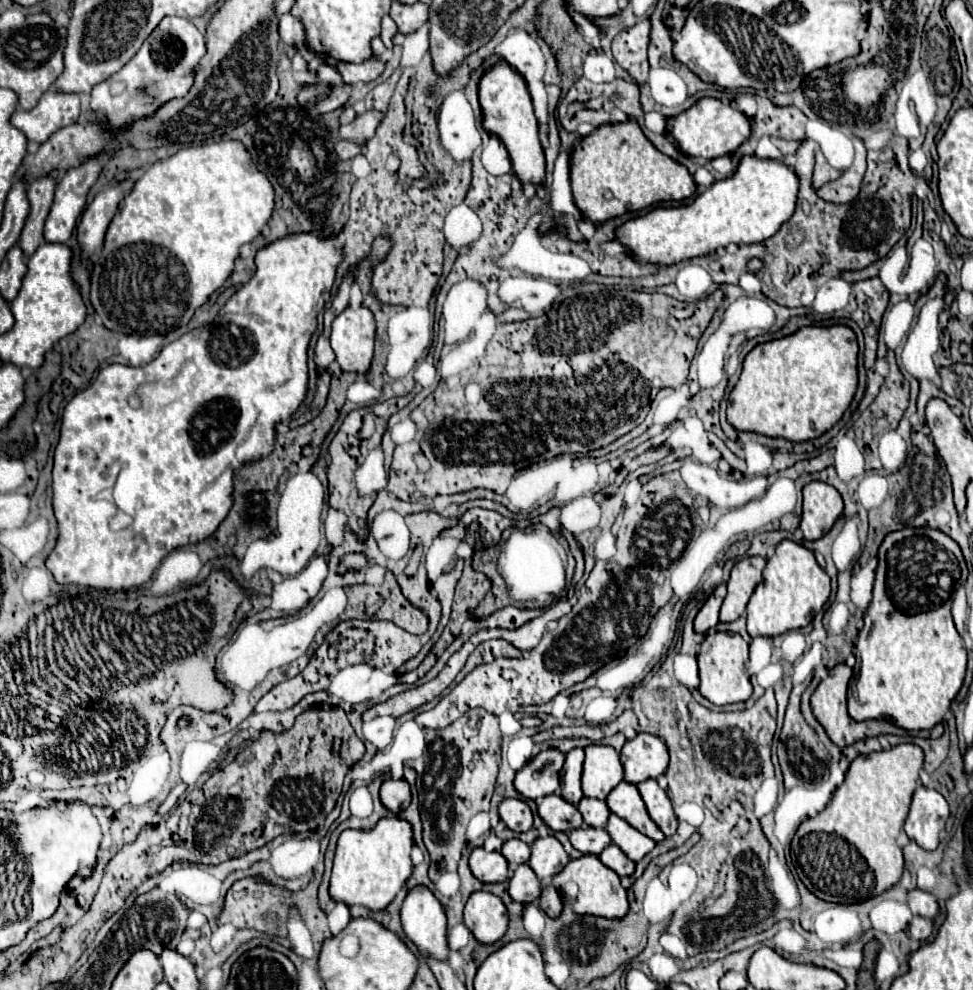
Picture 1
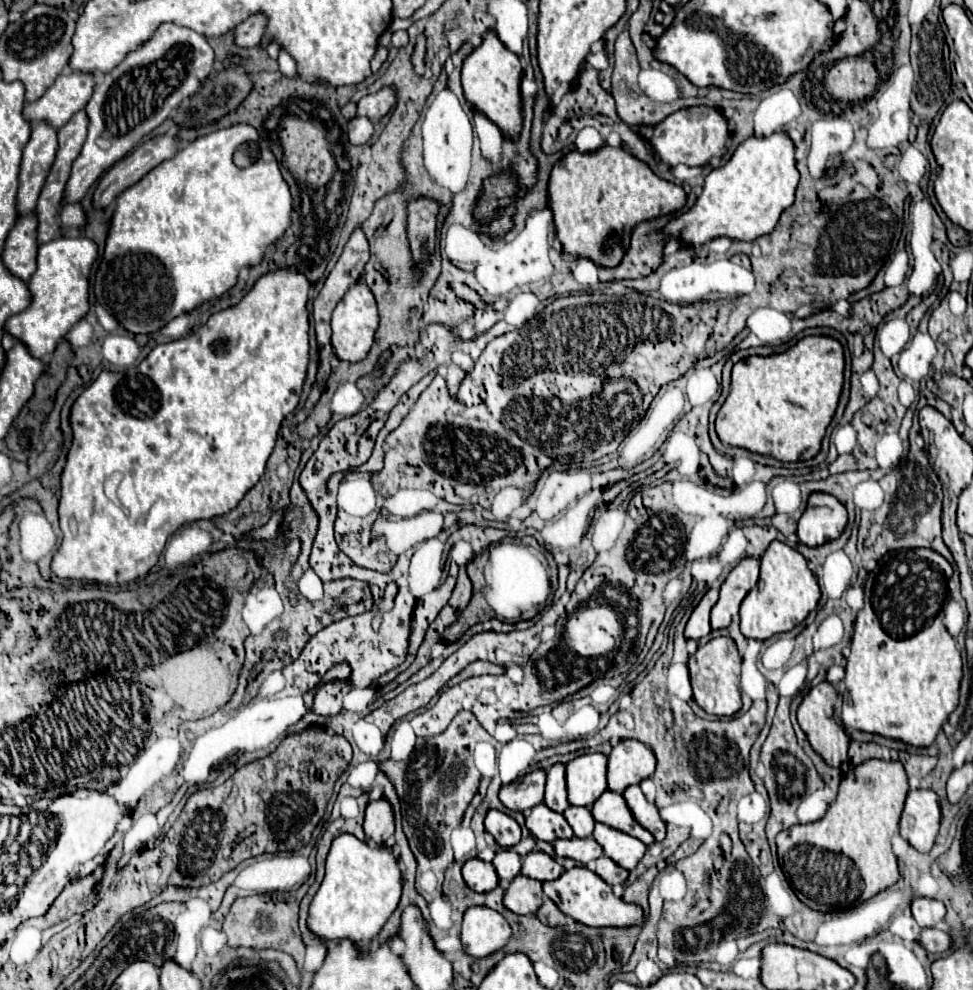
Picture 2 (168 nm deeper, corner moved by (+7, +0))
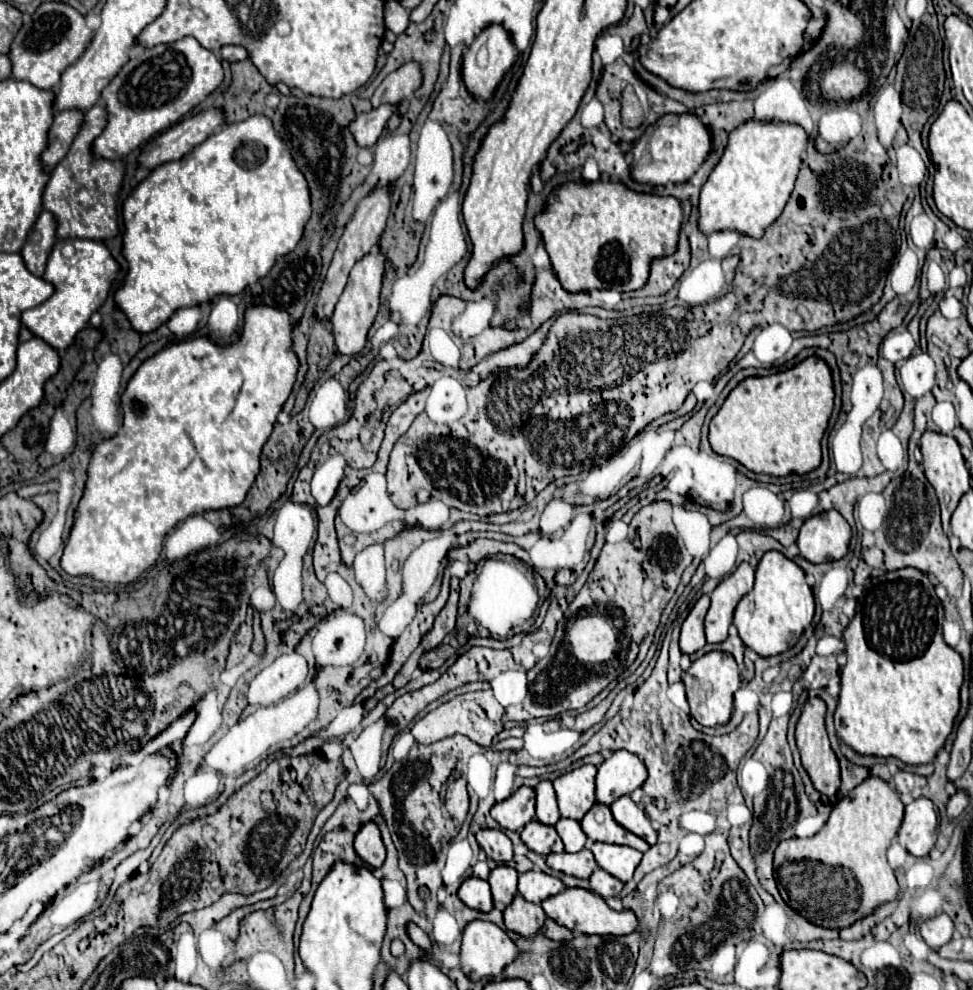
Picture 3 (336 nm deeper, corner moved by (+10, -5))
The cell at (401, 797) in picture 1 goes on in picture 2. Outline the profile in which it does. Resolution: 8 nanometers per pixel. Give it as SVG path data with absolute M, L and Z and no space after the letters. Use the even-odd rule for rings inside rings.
M384 797L368 803L364 817L364 831L376 845L378 843L390 845L388 841L392 841L390 837L394 835L394 811Z

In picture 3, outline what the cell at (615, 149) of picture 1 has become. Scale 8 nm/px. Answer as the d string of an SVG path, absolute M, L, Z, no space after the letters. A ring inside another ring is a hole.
M597 180L593 184L565 184L563 188L555 190L551 196L549 196L549 204L545 208L545 212L541 212L537 218L535 218L535 228L539 230L541 234L541 240L543 240L543 246L551 258L551 264L553 264L553 272L555 276L559 278L561 286L567 290L567 292L589 292L593 288L597 290L609 290L609 288L615 288L619 292L633 292L633 290L639 290L645 286L647 278L649 278L649 270L651 270L651 262L659 260L659 258L665 258L665 256L671 256L675 250L677 250L677 242L679 242L679 232L681 232L681 222L683 222L683 210L681 210L681 202L677 198L671 198L671 196L649 196L649 194L637 194L637 192L631 192L629 188L625 188L623 184L619 182L609 182L609 180Z

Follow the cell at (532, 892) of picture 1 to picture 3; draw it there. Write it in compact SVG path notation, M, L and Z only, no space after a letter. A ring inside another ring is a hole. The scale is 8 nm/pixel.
M521 896L511 902L511 908L505 908L503 916L507 930L525 938L533 938L543 928L543 922L547 918L539 904L531 904Z

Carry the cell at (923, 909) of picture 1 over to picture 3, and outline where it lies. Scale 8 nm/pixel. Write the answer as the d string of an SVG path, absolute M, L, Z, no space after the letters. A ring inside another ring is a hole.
M939 914L921 924L921 936L935 952L939 952L939 948L953 938L953 932L955 932L953 920L947 914Z

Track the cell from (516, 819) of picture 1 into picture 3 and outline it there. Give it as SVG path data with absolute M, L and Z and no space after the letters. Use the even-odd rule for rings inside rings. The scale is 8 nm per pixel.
M479 830L477 842L485 850L489 860L495 860L497 864L505 864L513 858L513 844L501 830Z

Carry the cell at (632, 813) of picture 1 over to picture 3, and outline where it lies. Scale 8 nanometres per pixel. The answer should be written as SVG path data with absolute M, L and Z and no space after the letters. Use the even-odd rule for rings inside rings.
M595 804L585 818L581 820L581 830L585 832L585 836L593 842L607 842L607 844L621 844L621 846L631 846L639 852L647 852L649 844L645 840L641 840L639 836L627 832L623 826L619 826L613 816L609 806L601 806Z

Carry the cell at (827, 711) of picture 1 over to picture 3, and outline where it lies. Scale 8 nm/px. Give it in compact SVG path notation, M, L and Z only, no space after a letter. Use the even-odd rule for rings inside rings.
M809 698L803 706L801 718L797 722L797 748L801 754L801 764L807 770L813 786L817 792L825 794L825 796L833 796L839 790L839 762L837 756L833 754L831 746L829 746L829 738L827 738L827 730L825 730L825 702L821 698Z

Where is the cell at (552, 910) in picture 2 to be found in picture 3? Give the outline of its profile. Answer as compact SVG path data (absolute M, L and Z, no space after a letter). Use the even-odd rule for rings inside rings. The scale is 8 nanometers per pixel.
M545 920L545 926L543 926L543 934L549 938L549 940L571 940L573 938L573 934L567 930L567 928L563 928L563 926L559 926L559 924L555 924L553 920Z

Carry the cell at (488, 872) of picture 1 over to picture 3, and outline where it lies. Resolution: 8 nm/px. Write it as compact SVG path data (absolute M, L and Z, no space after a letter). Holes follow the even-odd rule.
M467 878L461 888L459 888L459 900L479 912L489 912L493 908L493 900L491 900L491 888L487 884L487 880L481 878Z

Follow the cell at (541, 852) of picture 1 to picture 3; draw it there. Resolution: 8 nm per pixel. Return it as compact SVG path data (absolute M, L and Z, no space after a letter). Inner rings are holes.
M531 870L525 874L519 874L519 896L523 896L527 902L541 904L543 900L559 894L565 890L563 882L555 876L549 876L541 870Z

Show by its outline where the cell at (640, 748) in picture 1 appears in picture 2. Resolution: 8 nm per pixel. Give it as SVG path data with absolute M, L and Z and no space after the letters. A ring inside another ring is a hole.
M636 739L620 741L608 755L608 789L622 793L626 787L650 777L656 769L656 755Z

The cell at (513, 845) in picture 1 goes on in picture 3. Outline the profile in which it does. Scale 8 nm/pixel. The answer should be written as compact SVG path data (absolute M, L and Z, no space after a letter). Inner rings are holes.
M499 864L497 868L491 870L487 882L491 886L491 894L493 894L495 904L509 906L513 902L513 898L517 896L515 880L517 880L517 870L507 864Z

